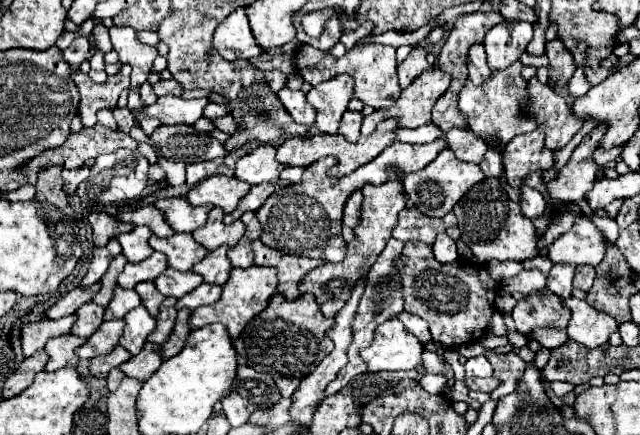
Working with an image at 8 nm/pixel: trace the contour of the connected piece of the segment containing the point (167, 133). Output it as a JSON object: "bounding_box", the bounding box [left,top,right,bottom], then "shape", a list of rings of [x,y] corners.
{"bounding_box":[149,124,227,162],"shape":[[[173,124],[173,126],[159,126],[153,134],[149,134],[153,146],[157,146],[163,158],[173,162],[205,162],[205,160],[219,160],[227,152],[221,142],[211,138],[207,132],[197,132],[193,126]]]}

